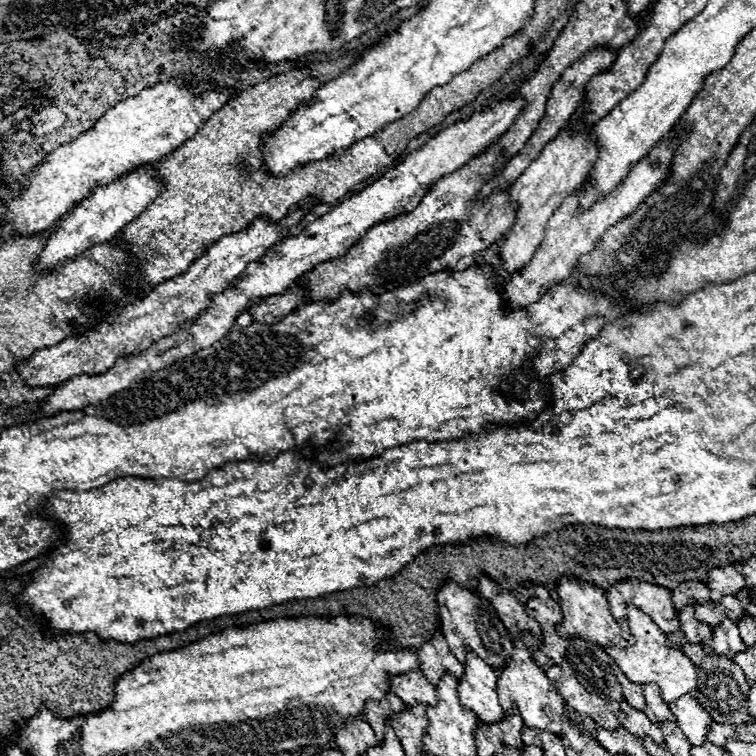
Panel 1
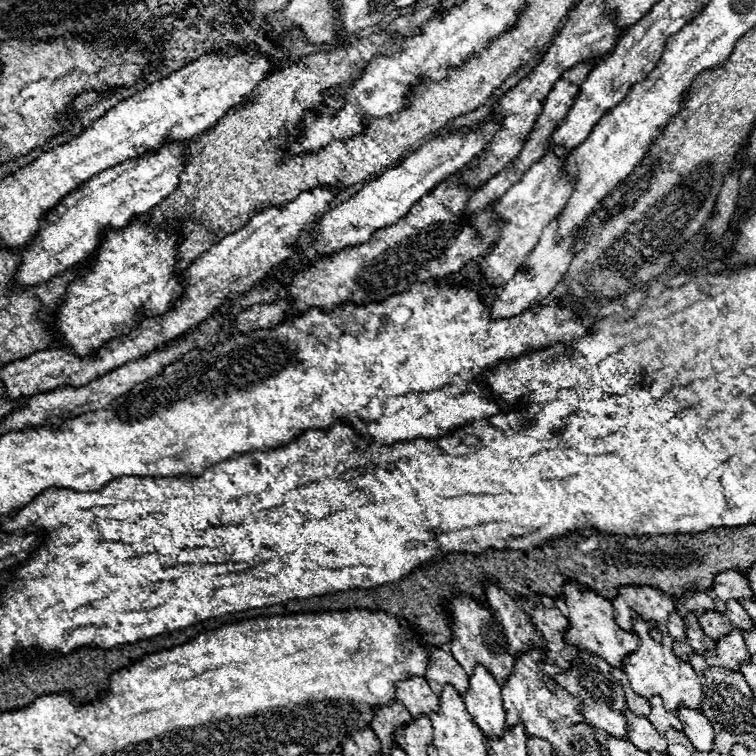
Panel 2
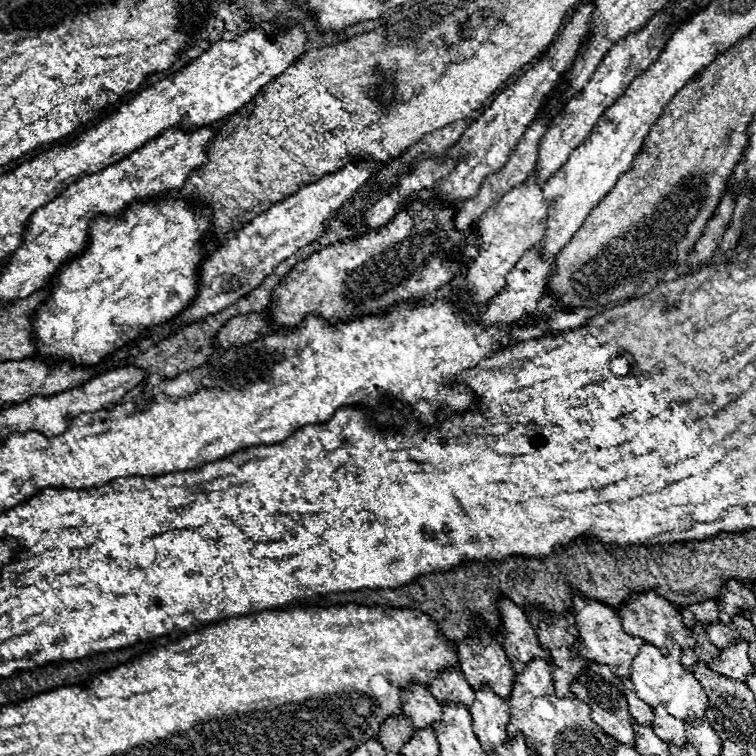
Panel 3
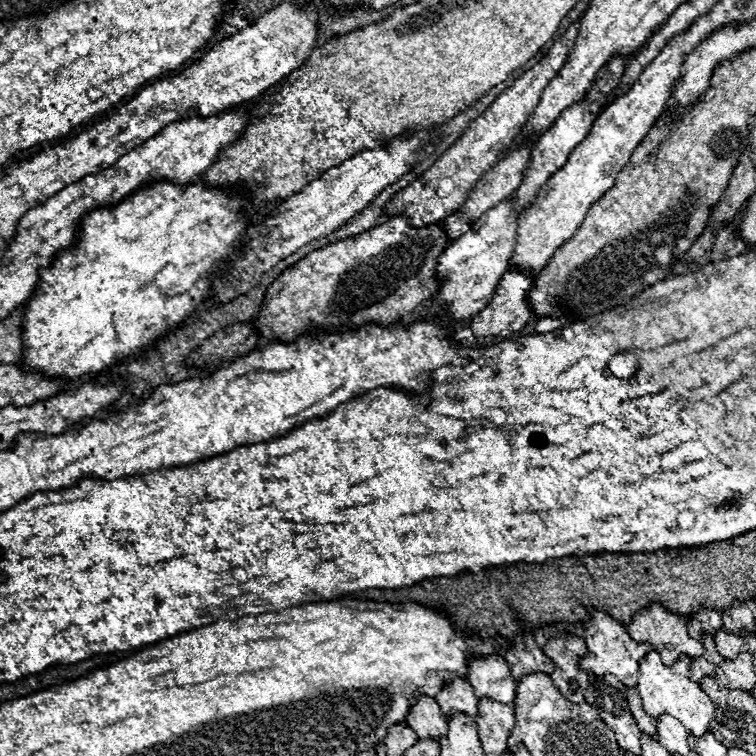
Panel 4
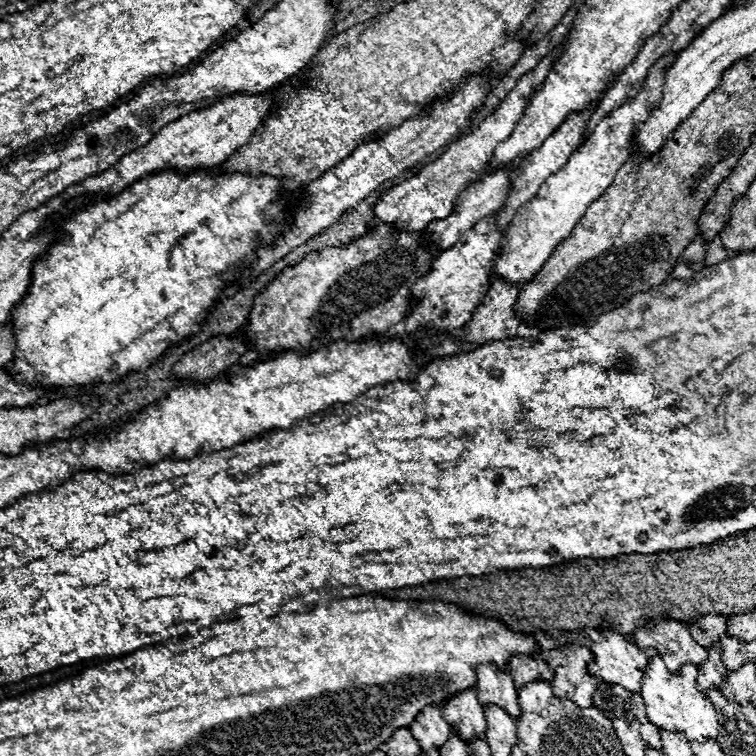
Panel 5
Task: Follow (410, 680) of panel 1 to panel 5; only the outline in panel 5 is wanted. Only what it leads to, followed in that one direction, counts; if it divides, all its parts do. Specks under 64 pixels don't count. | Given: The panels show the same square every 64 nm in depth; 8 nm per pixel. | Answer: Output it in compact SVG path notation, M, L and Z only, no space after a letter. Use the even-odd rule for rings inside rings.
M430 706L422 710L422 714L414 724L410 724L410 732L418 740L420 750L426 754L432 748L440 750L444 746L444 742L452 734L452 726L442 718L438 706Z

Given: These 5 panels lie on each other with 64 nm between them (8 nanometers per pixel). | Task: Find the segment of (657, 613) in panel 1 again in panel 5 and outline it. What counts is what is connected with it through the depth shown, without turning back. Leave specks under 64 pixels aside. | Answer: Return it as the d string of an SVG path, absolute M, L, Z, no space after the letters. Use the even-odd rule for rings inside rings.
M666 620L654 622L634 632L636 644L642 648L656 648L670 672L680 672L682 664L700 666L708 658L708 650L696 644L686 626Z

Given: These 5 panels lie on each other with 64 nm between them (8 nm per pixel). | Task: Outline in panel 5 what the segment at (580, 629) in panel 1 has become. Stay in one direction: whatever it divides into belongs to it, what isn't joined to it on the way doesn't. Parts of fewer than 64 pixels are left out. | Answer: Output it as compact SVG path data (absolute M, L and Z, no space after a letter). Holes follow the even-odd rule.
M600 628L600 632L606 640L592 642L594 660L588 664L588 670L610 684L640 694L646 666L658 652L654 648L646 648L644 652L638 646L628 644L622 634L610 628Z

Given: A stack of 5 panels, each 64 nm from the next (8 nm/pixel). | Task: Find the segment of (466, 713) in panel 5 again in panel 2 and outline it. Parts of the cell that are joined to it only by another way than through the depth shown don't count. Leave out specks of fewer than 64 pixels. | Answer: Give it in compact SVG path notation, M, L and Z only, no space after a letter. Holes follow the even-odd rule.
M432 648L432 662L430 662L430 668L426 674L426 682L430 684L430 688L436 696L442 694L446 684L454 686L460 696L464 696L464 692L468 690L466 672L462 670L462 666L458 666L454 656L444 652L442 648Z

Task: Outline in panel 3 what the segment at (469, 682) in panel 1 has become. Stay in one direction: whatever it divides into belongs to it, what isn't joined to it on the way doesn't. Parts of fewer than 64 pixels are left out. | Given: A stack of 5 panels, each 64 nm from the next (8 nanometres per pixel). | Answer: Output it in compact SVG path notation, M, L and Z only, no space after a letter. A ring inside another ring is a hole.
M490 688L476 692L476 700L470 710L474 718L474 732L482 742L486 754L492 754L496 746L506 744L506 726L510 722L510 708Z

